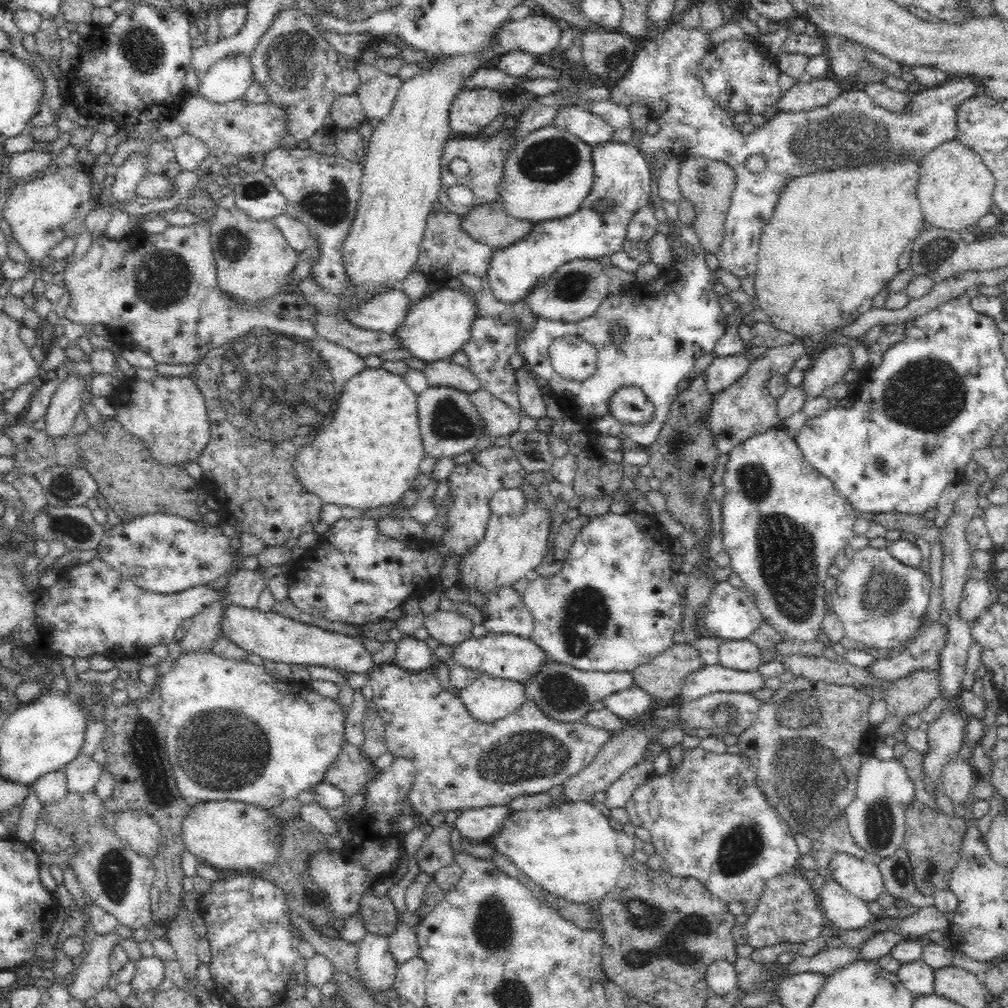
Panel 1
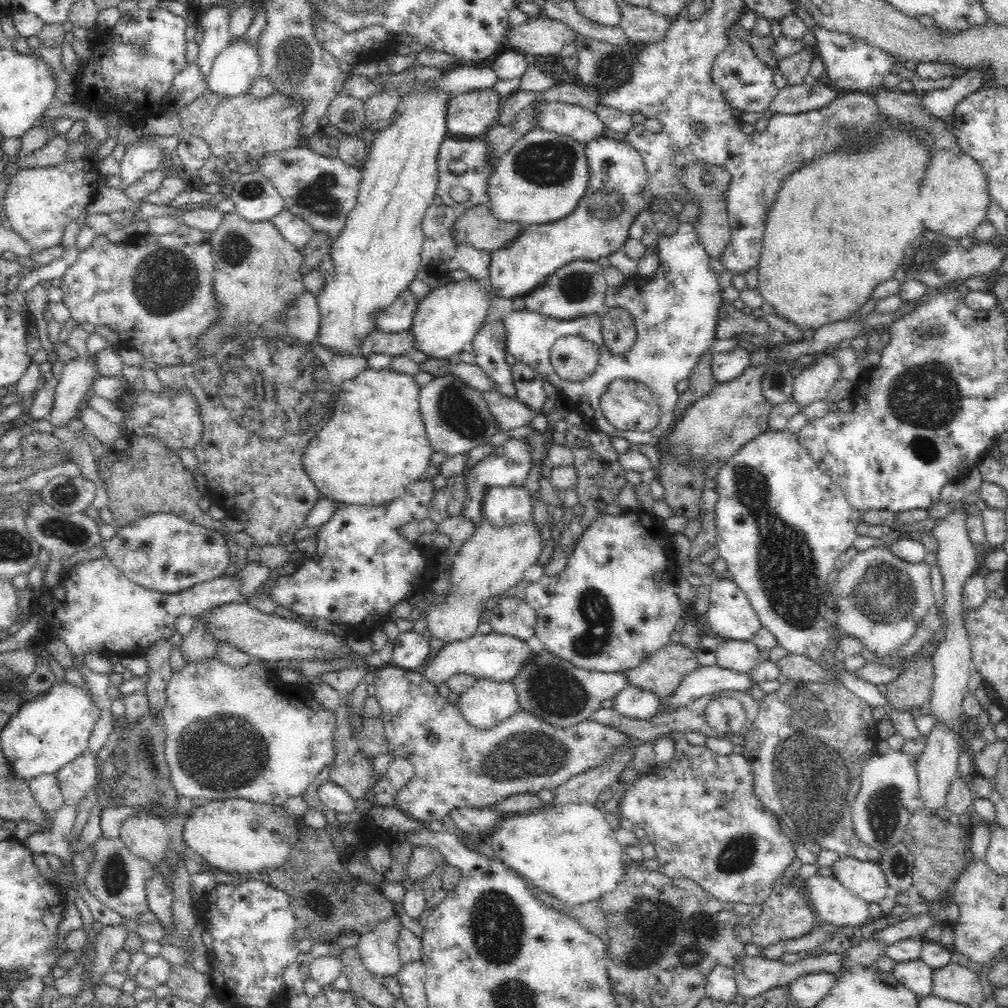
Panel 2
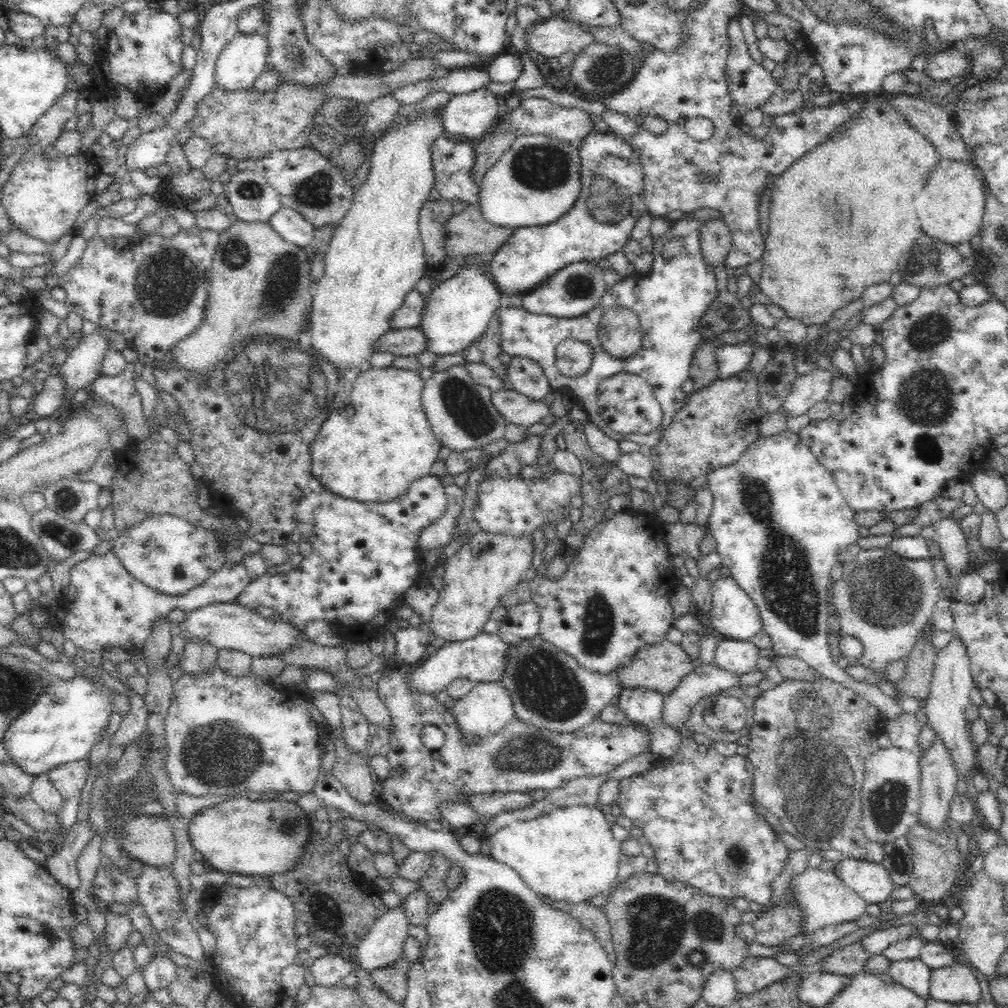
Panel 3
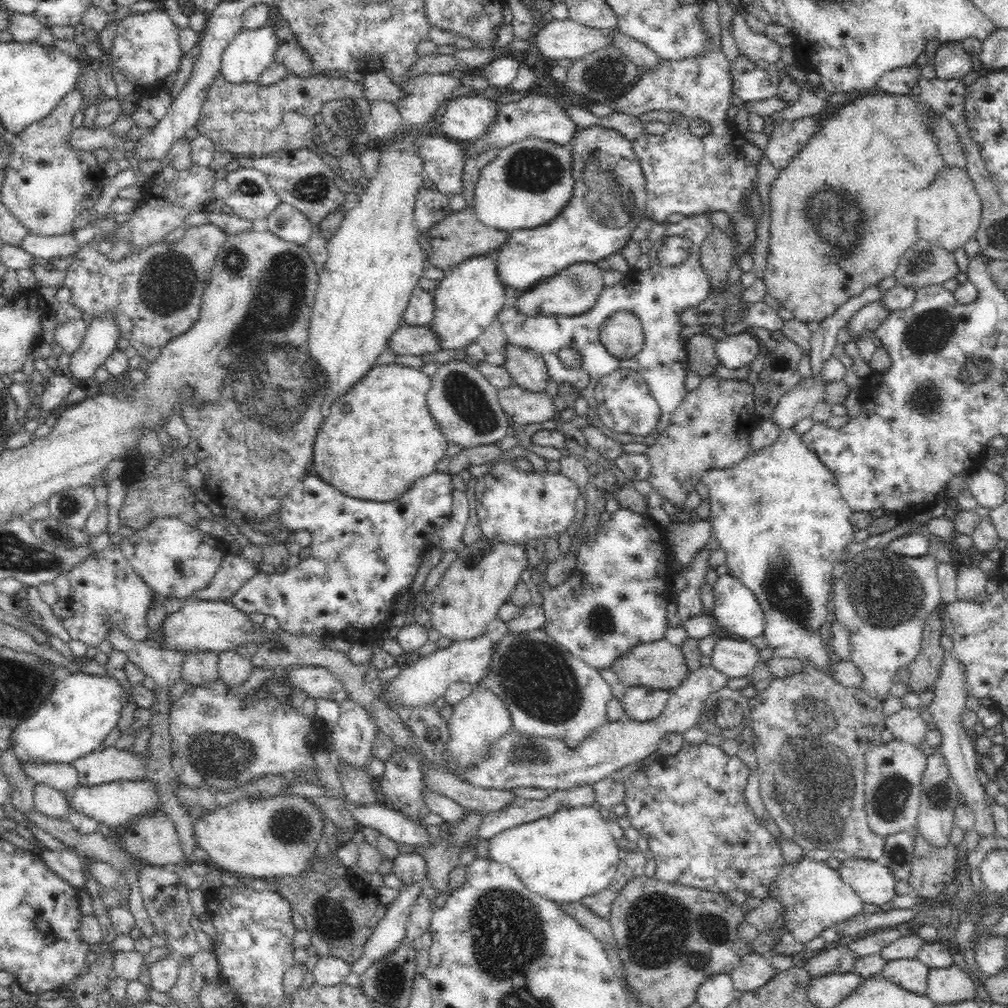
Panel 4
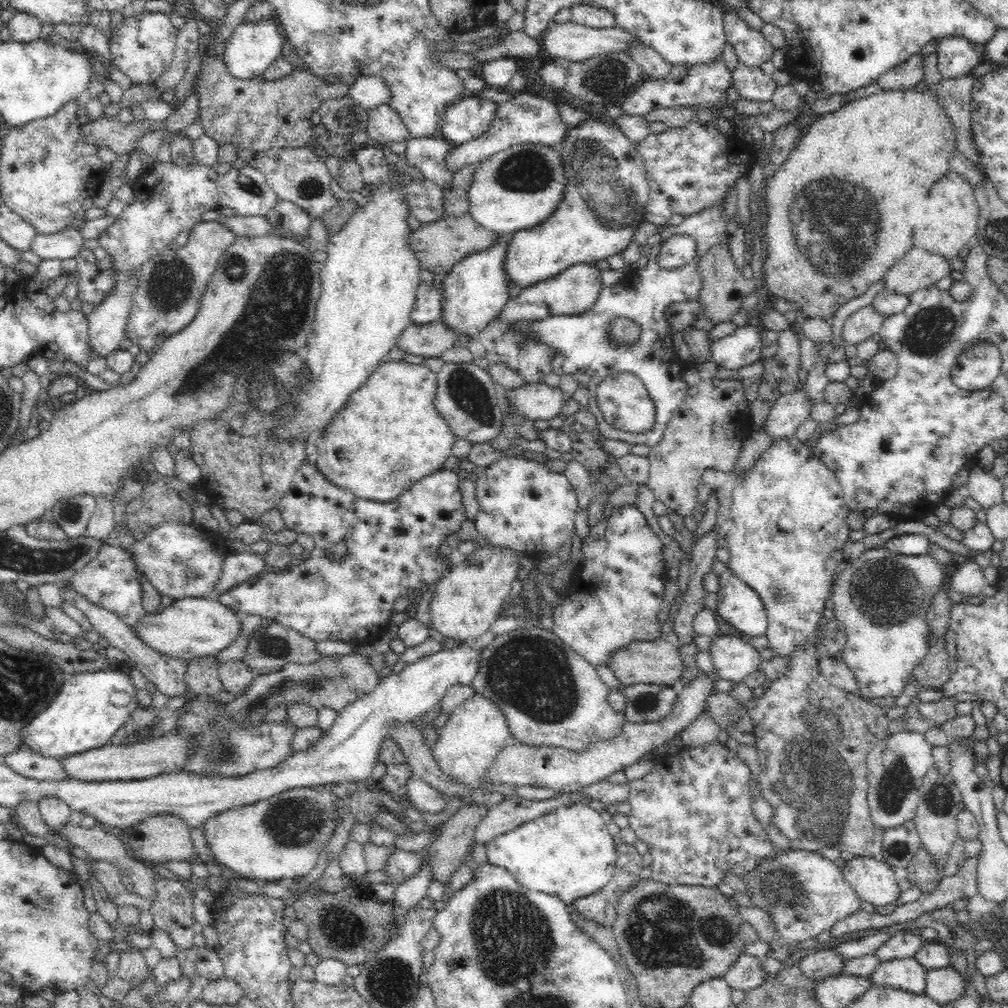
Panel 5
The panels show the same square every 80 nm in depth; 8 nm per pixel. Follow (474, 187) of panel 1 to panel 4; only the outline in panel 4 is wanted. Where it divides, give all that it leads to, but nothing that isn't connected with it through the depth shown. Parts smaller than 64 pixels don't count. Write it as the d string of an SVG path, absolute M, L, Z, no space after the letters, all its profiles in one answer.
M441 133L426 136L417 143L426 176L446 195L462 192L462 168L465 149L460 142L447 139Z

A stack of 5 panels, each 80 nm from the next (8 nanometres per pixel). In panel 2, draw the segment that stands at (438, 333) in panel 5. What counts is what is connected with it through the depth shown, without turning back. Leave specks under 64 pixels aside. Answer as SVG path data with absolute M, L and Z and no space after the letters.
M410 330L400 332L374 331L363 338L362 355L379 353L392 357L404 356L415 348L415 338Z

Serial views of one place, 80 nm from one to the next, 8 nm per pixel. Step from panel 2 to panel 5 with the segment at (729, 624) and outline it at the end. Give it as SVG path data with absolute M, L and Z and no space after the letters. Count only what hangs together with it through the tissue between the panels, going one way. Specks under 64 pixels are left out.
M726 567L718 576L720 600L715 611L717 616L747 636L766 635L769 623L760 595Z

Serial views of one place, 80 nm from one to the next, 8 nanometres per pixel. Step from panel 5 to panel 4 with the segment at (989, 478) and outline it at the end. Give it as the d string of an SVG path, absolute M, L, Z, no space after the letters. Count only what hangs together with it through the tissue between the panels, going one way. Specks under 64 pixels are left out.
M978 468L964 477L968 490L980 506L991 509L1005 502L1005 482L1000 475L988 472L986 468Z

